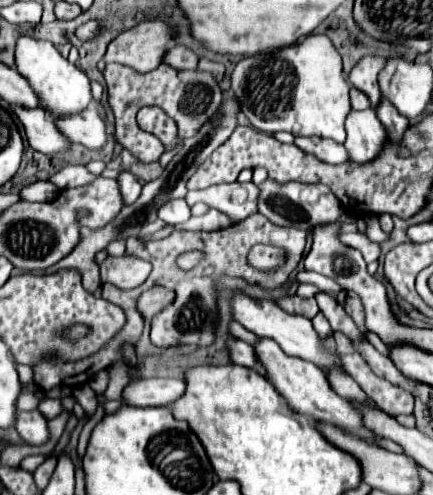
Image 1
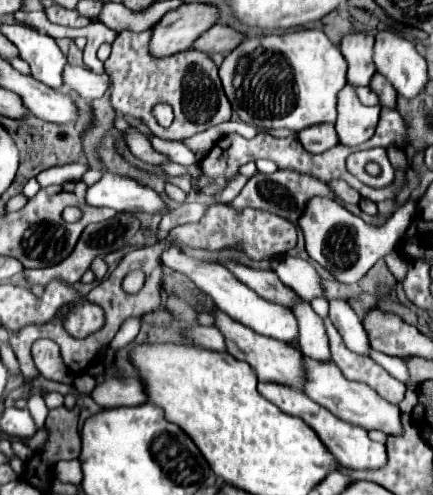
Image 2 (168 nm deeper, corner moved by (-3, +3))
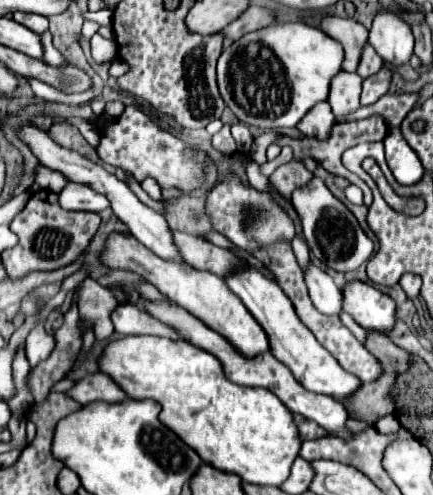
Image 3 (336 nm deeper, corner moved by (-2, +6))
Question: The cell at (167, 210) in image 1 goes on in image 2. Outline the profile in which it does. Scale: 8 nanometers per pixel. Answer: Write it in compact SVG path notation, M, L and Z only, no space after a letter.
M104 173L98 183L86 189L86 203L132 213L160 213L164 201L148 187L114 173Z

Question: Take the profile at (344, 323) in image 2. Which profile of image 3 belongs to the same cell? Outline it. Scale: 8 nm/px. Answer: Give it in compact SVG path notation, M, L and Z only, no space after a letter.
M309 264L309 270L305 272L305 284L307 284L309 296L311 296L311 300L319 312L323 312L327 316L339 316L341 314L343 294L325 270Z

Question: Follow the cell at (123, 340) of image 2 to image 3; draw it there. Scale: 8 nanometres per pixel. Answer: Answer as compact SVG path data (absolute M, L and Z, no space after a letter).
M125 304L111 314L111 320L115 324L115 332L121 336L129 334L153 334L153 336L163 336L169 340L181 340L183 336L171 326L163 324L161 320L151 318L147 312L139 310L135 304Z

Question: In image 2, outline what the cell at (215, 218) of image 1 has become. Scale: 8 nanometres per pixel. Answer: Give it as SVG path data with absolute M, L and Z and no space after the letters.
M278 169L272 175L264 175L264 173L256 173L248 185L242 189L242 193L230 203L236 209L244 209L244 207L254 207L254 209L264 209L268 213L280 215L288 221L298 221L298 217L304 211L304 203L314 197L314 195L324 195L324 197L334 197L334 193L328 189L326 183L322 183L320 179L306 175L306 173L296 173L290 169Z

